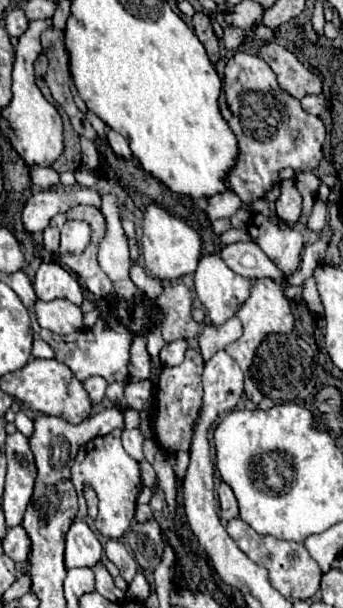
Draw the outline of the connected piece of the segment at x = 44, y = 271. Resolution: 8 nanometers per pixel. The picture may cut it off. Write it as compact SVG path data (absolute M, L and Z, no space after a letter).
M58 263L40 265L34 279L34 291L36 291L36 297L42 301L66 299L78 307L82 307L82 301L84 301L78 279L70 275L66 269L62 269Z

